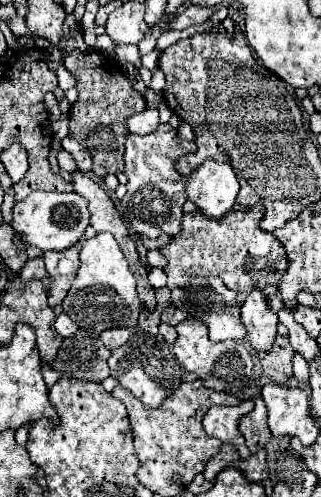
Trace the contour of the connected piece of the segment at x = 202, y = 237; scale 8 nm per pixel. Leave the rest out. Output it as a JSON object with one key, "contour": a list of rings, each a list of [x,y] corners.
{"contour":[[[249,207],[249,209],[233,209],[227,213],[223,221],[211,221],[203,211],[193,211],[183,217],[183,229],[177,233],[169,245],[161,247],[161,253],[167,257],[165,273],[169,277],[165,289],[155,289],[157,307],[155,313],[161,315],[165,305],[169,303],[171,289],[187,287],[195,277],[211,279],[221,277],[225,287],[239,293],[237,301],[243,303],[245,297],[251,293],[253,287],[263,289],[267,297],[279,293],[279,283],[287,273],[287,253],[283,243],[273,235],[259,227],[263,215],[263,207]]]}

